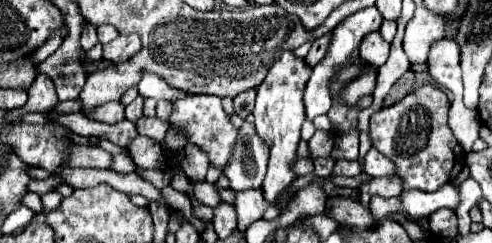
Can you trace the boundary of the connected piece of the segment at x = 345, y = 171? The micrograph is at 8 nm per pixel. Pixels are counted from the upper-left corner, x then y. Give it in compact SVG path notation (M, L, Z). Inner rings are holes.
M338 160L334 166L334 176L358 176L360 174L360 164L354 160Z

